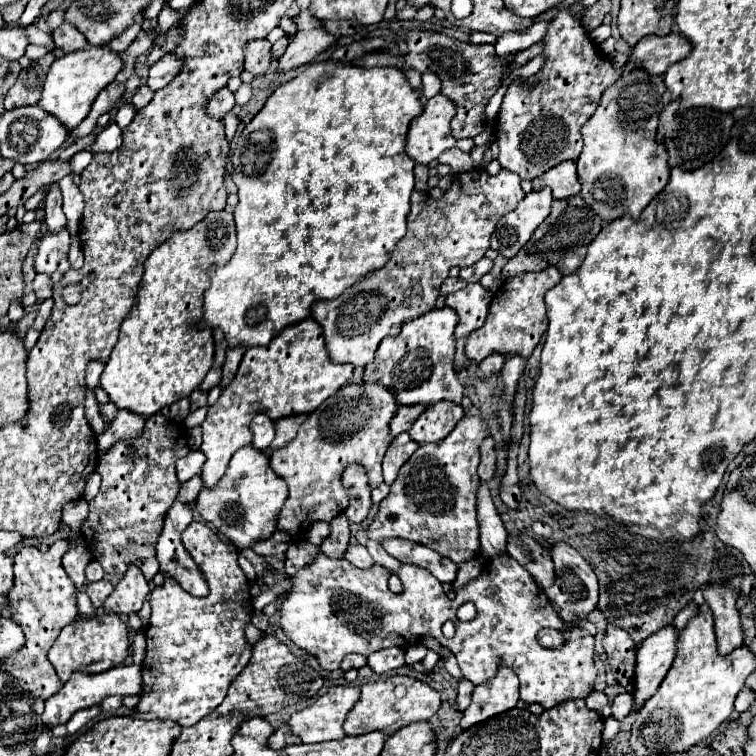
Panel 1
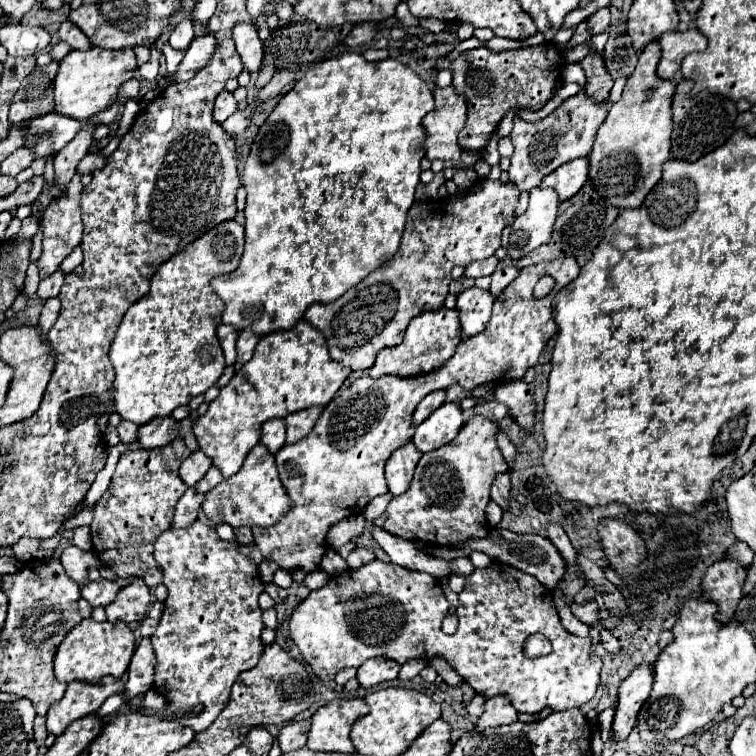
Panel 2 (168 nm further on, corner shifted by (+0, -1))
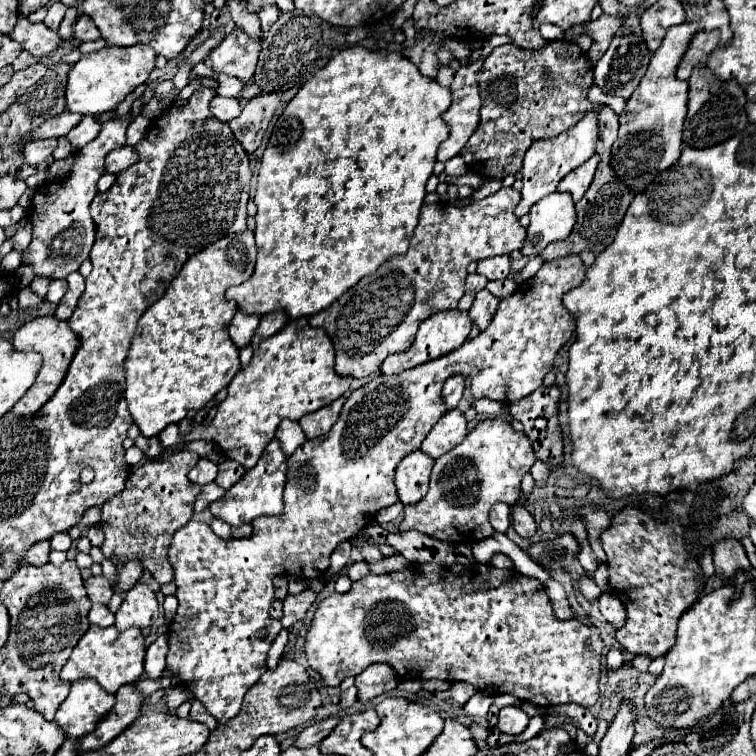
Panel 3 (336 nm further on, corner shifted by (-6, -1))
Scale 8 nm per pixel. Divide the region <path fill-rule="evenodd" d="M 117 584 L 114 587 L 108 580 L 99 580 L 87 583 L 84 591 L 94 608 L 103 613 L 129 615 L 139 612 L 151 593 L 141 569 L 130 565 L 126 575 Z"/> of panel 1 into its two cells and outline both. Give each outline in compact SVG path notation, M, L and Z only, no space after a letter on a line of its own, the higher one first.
M130 565L126 575L117 584L104 602L101 612L117 615L139 612L151 593L141 569L136 565Z
M99 580L87 583L84 587L85 594L90 597L92 605L99 611L102 610L104 602L114 590L114 586L108 580Z

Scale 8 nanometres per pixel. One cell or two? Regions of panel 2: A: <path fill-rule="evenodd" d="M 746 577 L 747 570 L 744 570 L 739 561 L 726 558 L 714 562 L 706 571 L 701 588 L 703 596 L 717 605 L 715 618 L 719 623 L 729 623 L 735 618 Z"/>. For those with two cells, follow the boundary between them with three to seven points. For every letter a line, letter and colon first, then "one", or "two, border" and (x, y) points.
A: one

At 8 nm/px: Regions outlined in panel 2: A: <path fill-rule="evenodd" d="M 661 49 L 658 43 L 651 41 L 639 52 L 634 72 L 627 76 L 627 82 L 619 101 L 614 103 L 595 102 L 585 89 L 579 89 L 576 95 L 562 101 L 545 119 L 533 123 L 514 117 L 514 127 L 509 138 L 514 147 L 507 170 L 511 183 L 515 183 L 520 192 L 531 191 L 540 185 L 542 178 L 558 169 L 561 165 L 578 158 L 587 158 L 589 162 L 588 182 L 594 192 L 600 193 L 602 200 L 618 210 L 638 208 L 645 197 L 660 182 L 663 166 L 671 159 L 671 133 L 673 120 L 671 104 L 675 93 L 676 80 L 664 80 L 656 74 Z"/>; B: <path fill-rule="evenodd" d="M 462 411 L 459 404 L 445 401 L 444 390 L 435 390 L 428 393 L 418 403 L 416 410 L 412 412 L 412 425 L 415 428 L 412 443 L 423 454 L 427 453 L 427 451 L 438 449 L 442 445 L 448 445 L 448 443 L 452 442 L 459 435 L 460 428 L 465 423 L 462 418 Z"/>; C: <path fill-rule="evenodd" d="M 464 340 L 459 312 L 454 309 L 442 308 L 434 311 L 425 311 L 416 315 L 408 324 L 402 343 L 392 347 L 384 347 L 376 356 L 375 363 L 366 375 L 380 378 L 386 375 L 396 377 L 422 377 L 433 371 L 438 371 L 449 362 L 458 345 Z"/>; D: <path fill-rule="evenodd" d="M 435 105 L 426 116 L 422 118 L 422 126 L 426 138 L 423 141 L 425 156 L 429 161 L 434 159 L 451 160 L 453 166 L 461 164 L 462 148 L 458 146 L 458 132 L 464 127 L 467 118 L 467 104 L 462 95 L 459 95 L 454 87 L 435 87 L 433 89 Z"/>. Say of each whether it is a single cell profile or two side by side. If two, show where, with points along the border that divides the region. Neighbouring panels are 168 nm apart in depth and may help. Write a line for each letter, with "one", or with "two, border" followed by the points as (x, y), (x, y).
A: two, border (610, 103), (605, 117), (595, 131), (592, 148), (587, 157)
B: two, border (445, 401), (429, 414), (415, 428)
C: one
D: one

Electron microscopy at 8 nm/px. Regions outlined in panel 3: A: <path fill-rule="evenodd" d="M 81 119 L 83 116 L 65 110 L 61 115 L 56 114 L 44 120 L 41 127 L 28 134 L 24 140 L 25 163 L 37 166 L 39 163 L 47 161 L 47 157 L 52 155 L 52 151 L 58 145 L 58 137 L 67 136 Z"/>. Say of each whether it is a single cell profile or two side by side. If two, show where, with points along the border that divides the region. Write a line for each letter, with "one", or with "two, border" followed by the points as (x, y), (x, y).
A: two, border (57, 138), (34, 138), (24, 142)

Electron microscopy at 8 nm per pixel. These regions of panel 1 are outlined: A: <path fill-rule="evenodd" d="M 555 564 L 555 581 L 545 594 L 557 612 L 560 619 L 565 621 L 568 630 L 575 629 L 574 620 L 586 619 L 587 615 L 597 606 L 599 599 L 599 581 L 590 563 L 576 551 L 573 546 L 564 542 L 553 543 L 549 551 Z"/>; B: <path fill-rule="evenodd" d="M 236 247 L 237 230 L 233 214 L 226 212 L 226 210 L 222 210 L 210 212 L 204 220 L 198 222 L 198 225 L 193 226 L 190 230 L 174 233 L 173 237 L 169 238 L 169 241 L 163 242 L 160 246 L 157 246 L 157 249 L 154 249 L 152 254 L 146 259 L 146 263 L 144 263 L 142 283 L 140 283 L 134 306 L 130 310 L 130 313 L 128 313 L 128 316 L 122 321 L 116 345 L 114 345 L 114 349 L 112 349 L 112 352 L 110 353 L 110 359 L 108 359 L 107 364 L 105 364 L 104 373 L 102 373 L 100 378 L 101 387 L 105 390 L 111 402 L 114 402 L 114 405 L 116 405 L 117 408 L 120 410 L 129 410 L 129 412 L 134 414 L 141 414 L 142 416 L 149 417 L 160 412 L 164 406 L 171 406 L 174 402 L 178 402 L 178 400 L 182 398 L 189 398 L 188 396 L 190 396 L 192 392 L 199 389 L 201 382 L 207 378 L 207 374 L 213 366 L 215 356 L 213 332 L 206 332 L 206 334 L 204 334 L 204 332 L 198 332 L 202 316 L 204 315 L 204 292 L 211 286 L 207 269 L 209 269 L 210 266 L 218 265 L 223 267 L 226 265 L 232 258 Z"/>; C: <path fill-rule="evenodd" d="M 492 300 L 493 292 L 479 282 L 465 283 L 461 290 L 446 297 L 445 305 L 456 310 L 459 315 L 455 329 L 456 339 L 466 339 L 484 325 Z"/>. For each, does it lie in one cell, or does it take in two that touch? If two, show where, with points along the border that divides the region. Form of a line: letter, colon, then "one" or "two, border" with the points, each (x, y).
A: one
B: one
C: one

